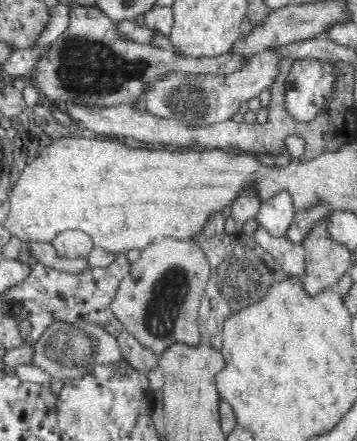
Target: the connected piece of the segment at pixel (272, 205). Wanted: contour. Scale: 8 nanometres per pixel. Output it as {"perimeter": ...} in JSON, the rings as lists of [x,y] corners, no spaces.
{"perimeter":[[[278,190],[268,200],[261,201],[261,207],[256,214],[256,219],[272,236],[285,236],[290,224],[293,222],[296,211],[293,196],[286,190]]]}

